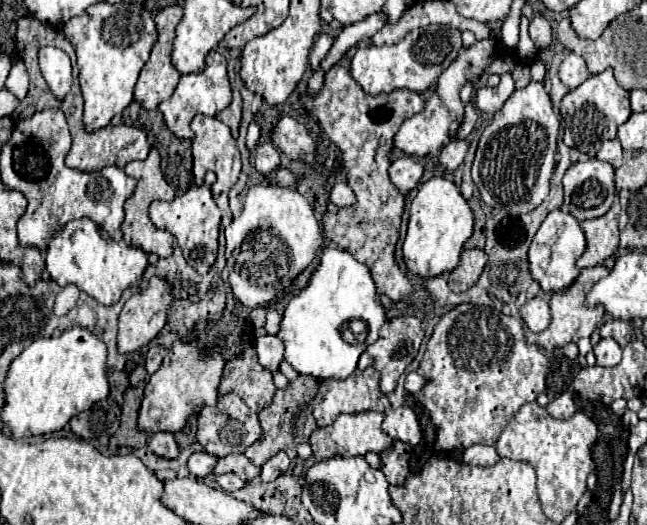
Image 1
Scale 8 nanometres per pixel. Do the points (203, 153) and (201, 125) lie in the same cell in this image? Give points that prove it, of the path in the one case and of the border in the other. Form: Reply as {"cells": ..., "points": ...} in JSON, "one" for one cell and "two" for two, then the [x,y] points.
{"cells":"one","points":[[200,139]]}

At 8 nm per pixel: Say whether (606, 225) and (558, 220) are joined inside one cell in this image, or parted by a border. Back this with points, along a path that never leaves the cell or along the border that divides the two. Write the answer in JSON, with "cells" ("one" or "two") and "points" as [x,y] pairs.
{"cells":"two","points":[[580,223],[587,241],[585,251],[575,264],[577,270],[580,271]]}

